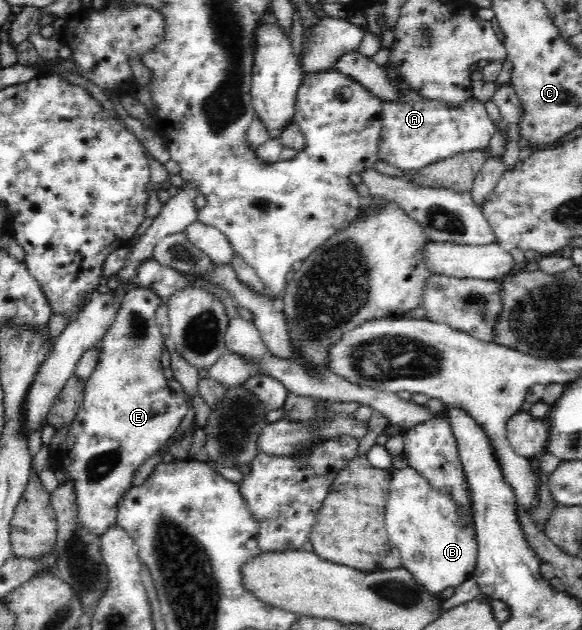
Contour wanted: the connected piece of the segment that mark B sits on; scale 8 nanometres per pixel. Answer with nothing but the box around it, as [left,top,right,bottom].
[384,467,477,596]

